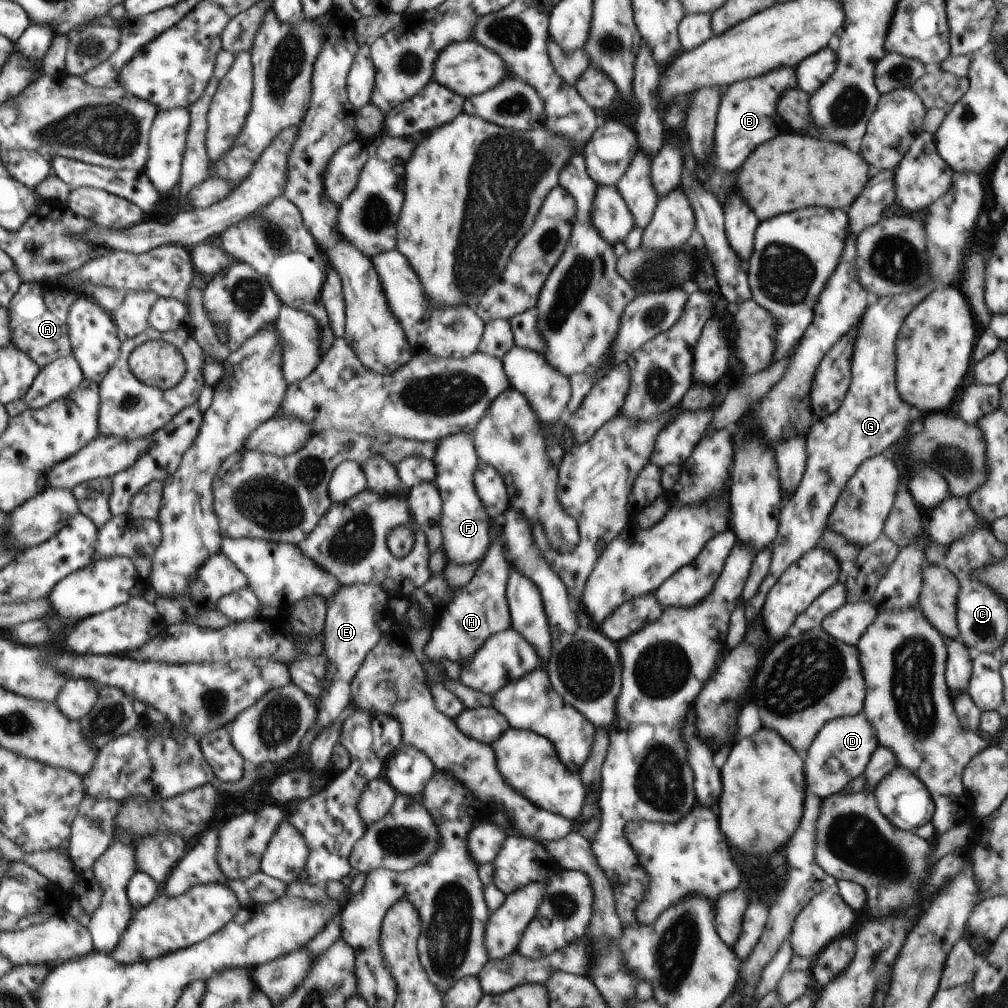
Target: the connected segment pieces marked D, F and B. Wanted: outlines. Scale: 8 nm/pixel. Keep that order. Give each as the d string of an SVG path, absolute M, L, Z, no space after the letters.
M860 714L840 717L828 721L818 732L812 744L807 748L805 779L810 794L824 798L839 793L850 782L865 772L872 753L879 740L868 722L867 716Z
M458 433L439 439L436 456L432 460L437 472L435 483L439 488L443 502L442 550L444 550L445 556L457 565L468 564L478 559L482 562L491 542L489 528L492 520L482 506L473 479L479 461L472 435L466 433Z
M780 66L764 76L736 82L726 88L718 108L718 124L716 124L716 152L714 152L714 168L734 172L746 160L746 156L766 140L772 140L782 130L782 120L776 114L776 102L782 90L798 88L796 70L790 66Z

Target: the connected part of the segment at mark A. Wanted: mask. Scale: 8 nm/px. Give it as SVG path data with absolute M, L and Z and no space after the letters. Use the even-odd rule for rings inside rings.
M22 283L8 304L13 332L12 345L27 352L40 367L73 355L69 339L69 311L81 295L61 283Z

